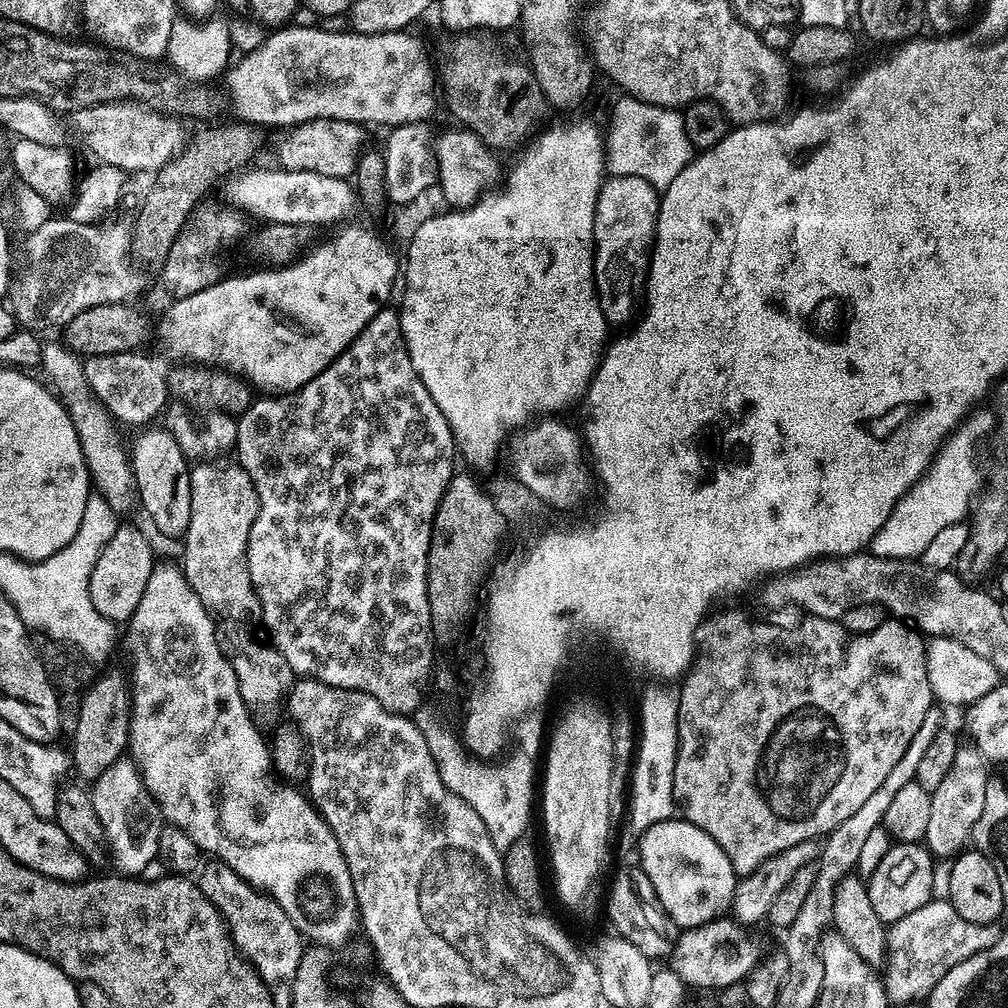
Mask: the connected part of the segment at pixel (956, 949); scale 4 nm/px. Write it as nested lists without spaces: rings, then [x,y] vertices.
[[[931,899],[926,906],[895,920],[887,929],[888,951],[882,968],[884,992],[893,1005],[908,1004],[911,1000],[923,1001],[946,970],[958,962],[982,951],[999,938],[1001,929],[996,924],[966,922],[947,899]]]

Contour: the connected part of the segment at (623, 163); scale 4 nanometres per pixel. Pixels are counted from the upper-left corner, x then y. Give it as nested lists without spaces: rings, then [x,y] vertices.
[[[625,95],[624,100],[620,100],[612,108],[612,117],[608,120],[608,132],[606,128],[606,168],[611,175],[614,176],[637,176],[646,182],[650,182],[652,187],[657,190],[663,190],[670,186],[670,182],[674,182],[678,178],[678,174],[687,164],[692,163],[694,149],[690,138],[686,138],[686,126],[684,125],[684,117],[675,108],[663,108],[657,104],[648,104],[645,100],[637,100],[634,96]]]

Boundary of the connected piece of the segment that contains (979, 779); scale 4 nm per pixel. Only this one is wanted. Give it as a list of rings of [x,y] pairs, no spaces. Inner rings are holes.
[[[959,745],[954,751],[951,766],[940,786],[932,792],[929,825],[923,843],[935,857],[953,857],[969,843],[972,828],[981,817],[985,805],[986,786],[990,779],[988,762],[975,745]]]

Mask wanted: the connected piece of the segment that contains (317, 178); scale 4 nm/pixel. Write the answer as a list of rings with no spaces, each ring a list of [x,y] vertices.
[[[281,168],[247,169],[239,173],[232,186],[235,207],[250,212],[265,223],[284,225],[310,225],[318,228],[320,224],[330,224],[348,215],[356,204],[353,185],[345,178],[333,178],[313,171],[286,171]]]

